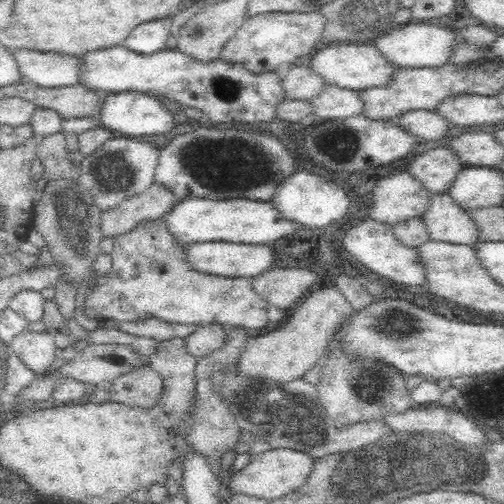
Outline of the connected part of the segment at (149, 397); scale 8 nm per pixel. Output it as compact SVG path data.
M150 366L140 367L115 378L107 390L110 390L110 401L150 409L162 392L162 377Z

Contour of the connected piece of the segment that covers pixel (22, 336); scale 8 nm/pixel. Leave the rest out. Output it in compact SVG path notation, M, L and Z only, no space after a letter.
M26 330L15 336L9 343L18 358L38 375L54 368L60 362L54 333L48 330Z

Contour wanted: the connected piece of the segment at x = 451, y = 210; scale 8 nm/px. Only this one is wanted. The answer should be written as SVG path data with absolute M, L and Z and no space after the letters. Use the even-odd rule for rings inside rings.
M447 193L432 194L420 221L433 241L474 246L478 231L468 213L461 209Z

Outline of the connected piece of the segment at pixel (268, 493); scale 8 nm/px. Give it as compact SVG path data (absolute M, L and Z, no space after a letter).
M290 448L266 449L253 455L251 461L230 478L228 488L231 492L251 494L268 501L274 500L300 488L312 472L314 463L315 459L307 452Z

